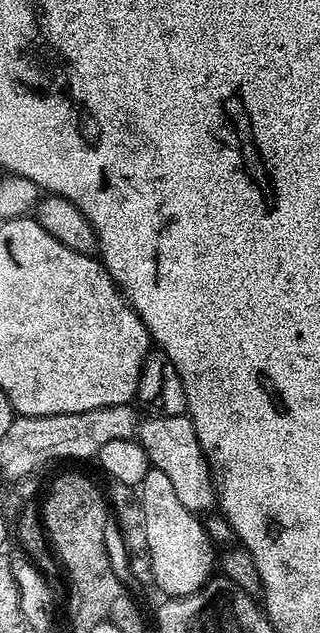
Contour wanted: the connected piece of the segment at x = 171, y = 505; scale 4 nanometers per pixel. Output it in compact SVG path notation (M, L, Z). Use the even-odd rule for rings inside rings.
M149 469L139 487L143 520L147 524L147 548L151 552L152 585L169 598L185 598L205 585L215 574L214 543L210 542L205 523L193 511L183 508L171 480L163 472Z

